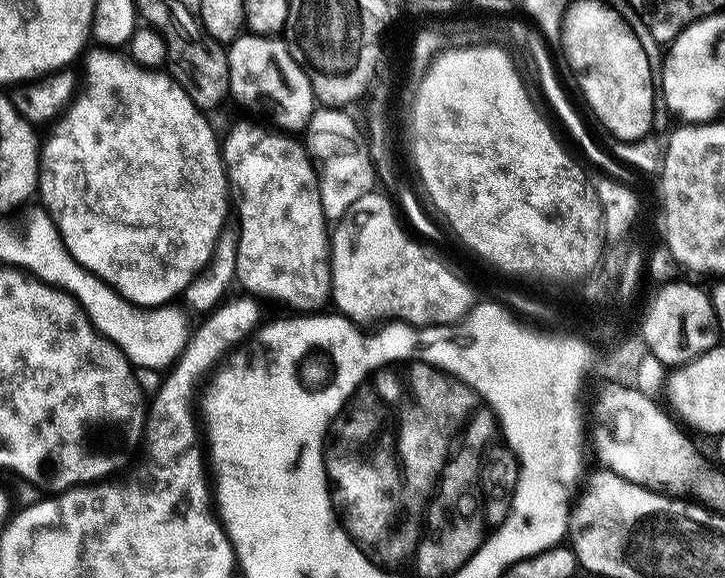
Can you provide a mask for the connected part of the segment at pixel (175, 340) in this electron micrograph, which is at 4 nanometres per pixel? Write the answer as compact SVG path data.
M115 292L108 312L108 326L98 326L97 330L110 342L114 342L126 354L126 358L137 369L161 368L167 370L175 364L176 360L188 343L190 335L189 317L179 307L161 306L159 308L140 308L131 304Z

